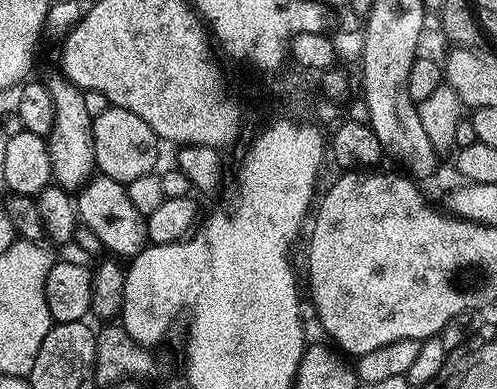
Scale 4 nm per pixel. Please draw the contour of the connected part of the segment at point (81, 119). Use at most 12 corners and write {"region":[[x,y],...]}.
{"region":[[64,74],[47,79],[52,182],[80,189],[94,178],[93,116]]}

